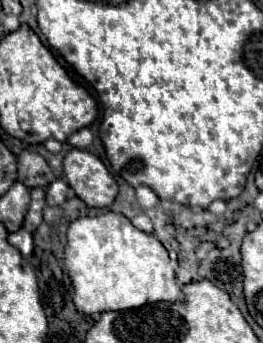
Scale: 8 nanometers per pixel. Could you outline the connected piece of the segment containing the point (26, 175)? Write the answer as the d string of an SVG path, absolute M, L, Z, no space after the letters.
M24 150L18 156L18 182L22 182L28 190L46 188L54 180L56 174L50 170L50 166L40 154Z

